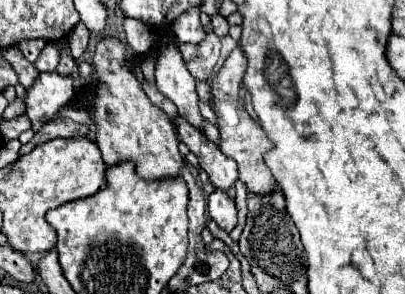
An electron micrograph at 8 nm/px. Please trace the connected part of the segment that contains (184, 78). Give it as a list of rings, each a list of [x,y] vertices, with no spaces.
[[[174,44],[160,50],[156,62],[156,86],[168,100],[176,104],[182,118],[186,118],[194,128],[202,130],[204,118],[198,106],[200,98],[196,94],[196,80],[186,70],[182,54]]]

